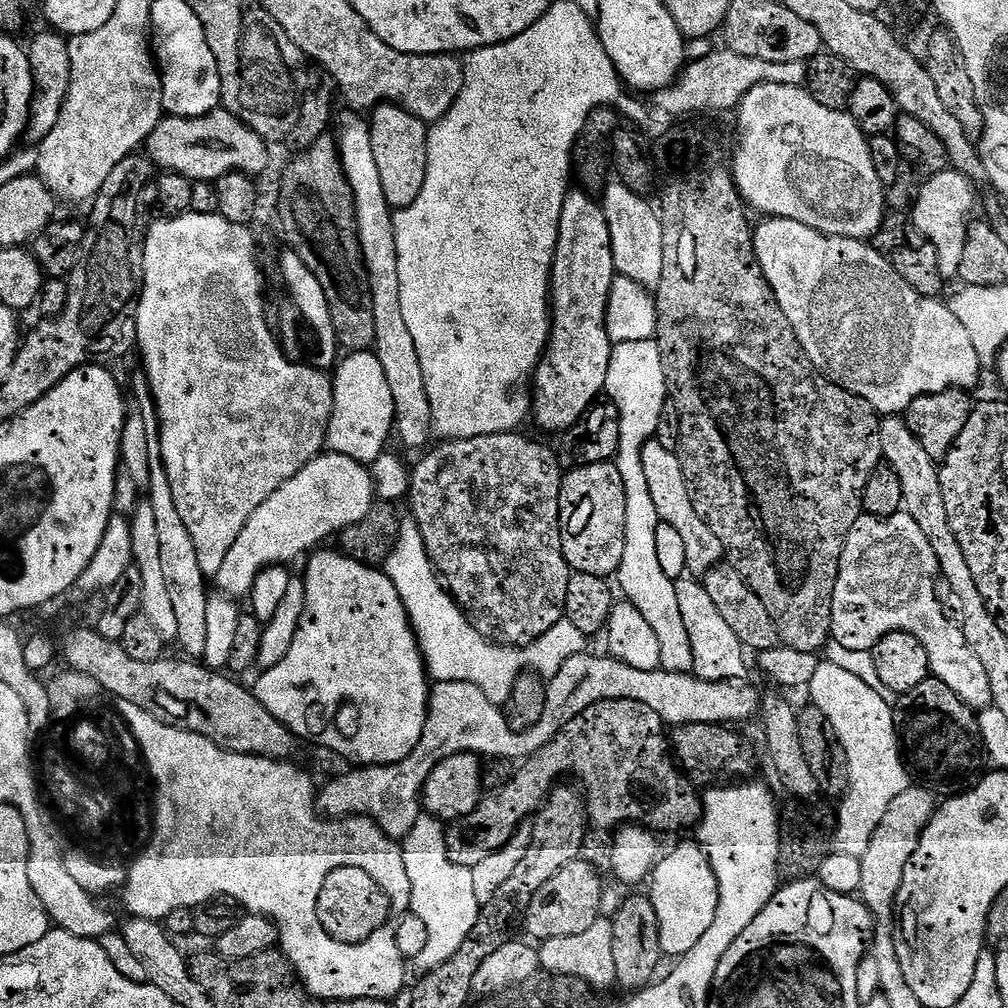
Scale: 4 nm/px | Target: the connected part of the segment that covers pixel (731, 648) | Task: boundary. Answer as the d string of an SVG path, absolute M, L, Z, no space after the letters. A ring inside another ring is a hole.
M681 578L676 581L676 593L678 606L682 610L682 622L690 634L692 651L696 653L695 671L704 676L715 674L732 682L743 681L746 649L739 644L734 630L730 630L722 614L718 614L714 602L710 602L710 594L706 594L703 583L696 578Z

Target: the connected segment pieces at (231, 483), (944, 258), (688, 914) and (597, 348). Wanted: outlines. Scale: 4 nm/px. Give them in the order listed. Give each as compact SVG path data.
M190 211L184 213L183 216L160 218L160 221L152 229L147 229L144 238L144 288L140 292L140 305L136 311L136 348L138 353L140 352L141 358L144 359L142 372L148 377L148 385L152 391L152 397L156 403L156 413L160 419L162 462L166 466L170 490L174 492L174 503L178 506L178 515L182 518L186 530L190 532L190 538L194 538L194 551L198 554L198 566L202 568L205 578L215 578L218 570L222 570L222 561L226 559L226 554L230 554L230 546L234 546L234 542L238 542L238 534L242 534L242 526L246 526L246 522L250 522L250 514L254 514L254 510L258 510L258 506L262 506L262 502L266 502L266 498L270 498L270 494L274 494L274 490L278 490L278 486L282 486L282 482L294 478L294 474L298 474L298 470L302 470L302 466L306 466L316 456L321 455L328 439L328 423L332 417L332 376L327 371L312 367L311 363L289 360L284 355L284 349L280 347L277 337L266 328L266 321L263 317L266 297L260 293L260 268L256 265L256 244L252 241L252 230L251 227L230 222L219 214L198 214Z
M955 170L934 172L925 180L928 181L921 186L920 193L916 196L910 224L934 246L938 254L938 270L945 282L952 282L960 275L962 250L966 248L968 225L974 220L972 211L976 208L977 185Z
M695 839L684 840L657 859L650 877L651 884L654 914L658 914L661 953L671 958L685 956L694 950L698 938L710 930L710 922L714 922L714 910L718 910L716 872L699 843Z
M583 190L569 191L564 197L562 218L558 226L558 246L552 263L550 289L550 331L536 374L530 385L530 416L540 428L563 434L572 428L582 414L597 403L604 392L606 374L610 366L612 339L606 334L606 306L610 298L610 286L617 275L614 254L610 242L610 230L604 217L603 207Z

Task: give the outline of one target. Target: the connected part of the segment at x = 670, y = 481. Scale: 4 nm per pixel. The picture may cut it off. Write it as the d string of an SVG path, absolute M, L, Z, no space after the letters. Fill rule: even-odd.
M653 438L646 442L641 450L642 470L645 471L646 486L649 487L650 498L654 500L654 510L658 510L663 523L674 526L678 534L682 534L682 543L686 545L686 569L693 577L703 578L712 568L717 567L725 559L726 553L722 542L718 542L718 534L698 518L698 510L694 510L694 502L690 502L690 490L686 486L684 471L680 465L680 457L675 451L672 452L664 444L659 444L659 439Z

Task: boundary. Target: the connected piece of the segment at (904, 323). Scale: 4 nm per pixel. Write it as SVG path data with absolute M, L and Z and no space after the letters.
M777 216L764 218L761 221L760 225L758 223L755 225L752 245L756 251L756 260L760 264L764 280L772 288L778 306L782 310L782 314L786 314L802 350L810 358L812 365L827 380L831 380L833 384L845 388L855 396L860 396L884 418L907 412L910 402L914 402L919 396L938 394L949 390L972 390L972 387L979 382L982 365L978 358L978 350L974 350L974 342L970 342L970 333L966 330L966 326L962 326L962 322L958 322L958 318L954 318L951 307L945 301L943 304L943 299L935 296L923 296L913 290L910 282L906 282L906 278L902 278L902 274L898 274L898 270L894 270L894 266L890 266L890 262L886 258L882 258L882 254L878 254L878 250L873 248L871 243L841 236L827 236L810 226L802 226L802 222L794 222Z

